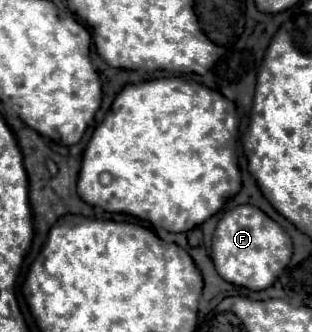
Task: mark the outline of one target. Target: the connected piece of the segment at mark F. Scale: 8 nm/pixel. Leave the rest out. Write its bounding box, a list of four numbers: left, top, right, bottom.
[211,206,293,290]

